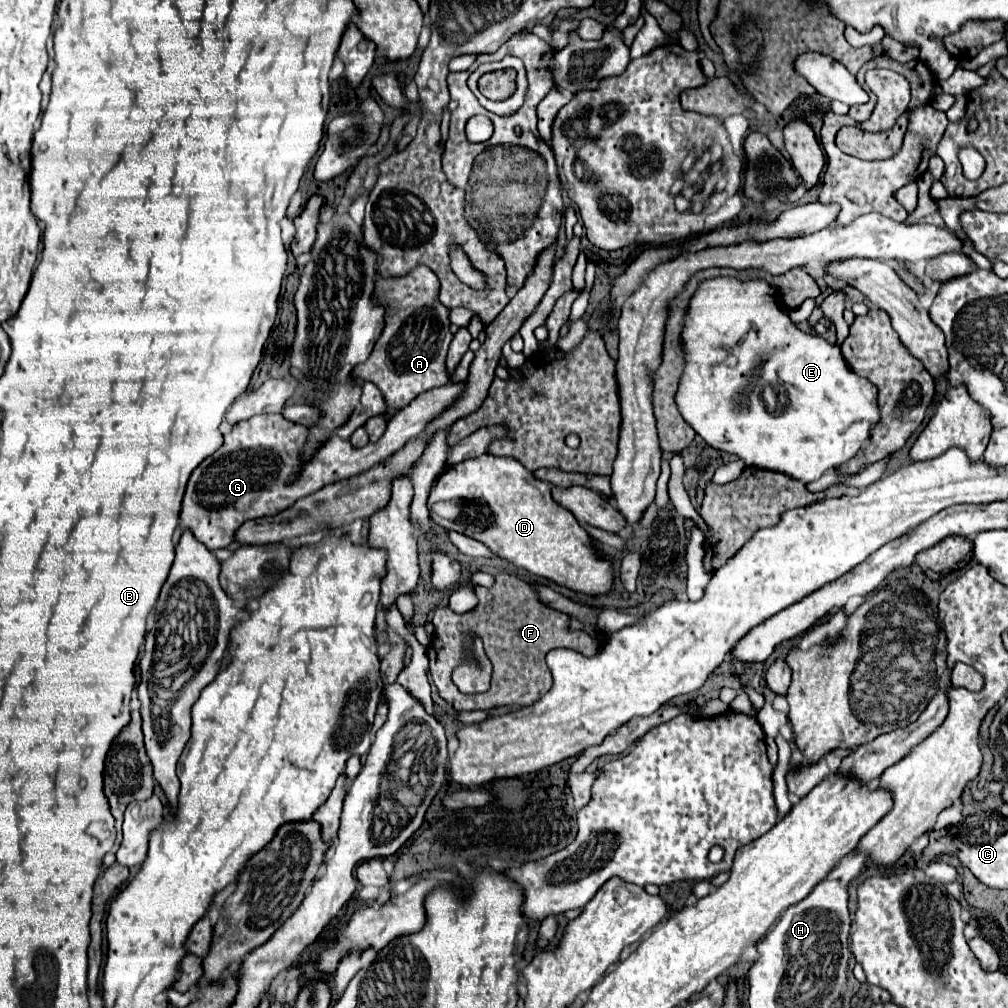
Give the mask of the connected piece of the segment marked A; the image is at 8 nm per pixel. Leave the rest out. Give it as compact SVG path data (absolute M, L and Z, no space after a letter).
M416 266L404 278L380 278L372 294L372 302L386 310L384 330L368 360L358 364L352 370L352 376L354 380L376 384L386 400L386 406L394 412L408 406L418 394L448 382L444 368L452 340L448 330L448 308L438 302L438 278L426 266Z

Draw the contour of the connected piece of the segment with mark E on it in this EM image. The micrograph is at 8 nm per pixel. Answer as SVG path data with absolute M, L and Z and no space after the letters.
M712 278L712 280L702 282L698 286L696 294L690 300L688 320L686 320L686 328L682 332L682 338L684 338L684 348L686 348L686 370L684 370L684 376L680 380L676 402L678 402L678 408L680 408L682 416L684 416L684 420L696 430L696 434L700 434L704 438L704 442L708 446L724 450L724 452L730 452L730 454L736 454L748 466L782 472L782 474L788 474L790 478L802 480L806 484L814 482L826 470L834 470L834 468L846 464L850 458L854 458L858 454L858 450L870 440L870 430L880 420L878 388L872 382L868 382L866 378L856 376L846 366L846 360L842 358L838 346L828 344L820 336L804 334L802 330L798 330L790 322L788 312L782 312L782 308L778 308L778 304L774 304L774 296L770 296L770 286L766 282L762 282L762 280L740 282L736 278Z

